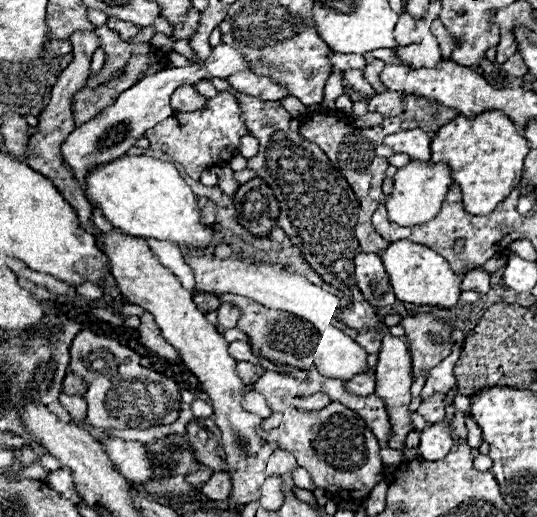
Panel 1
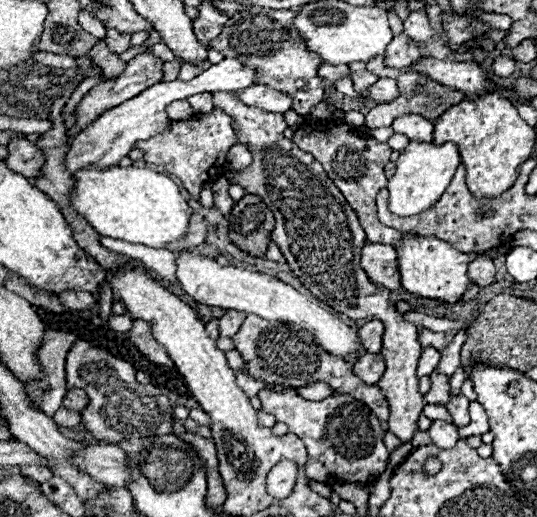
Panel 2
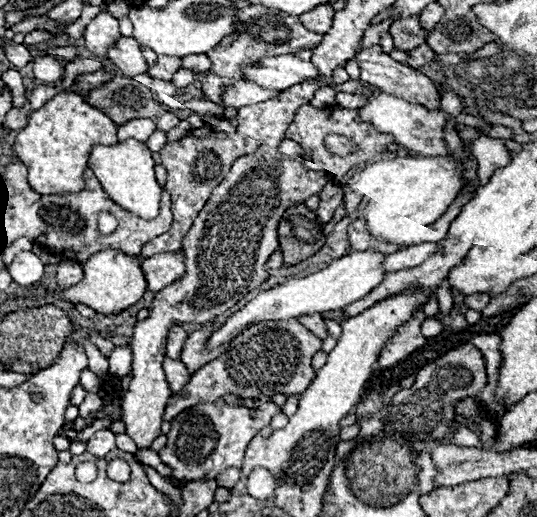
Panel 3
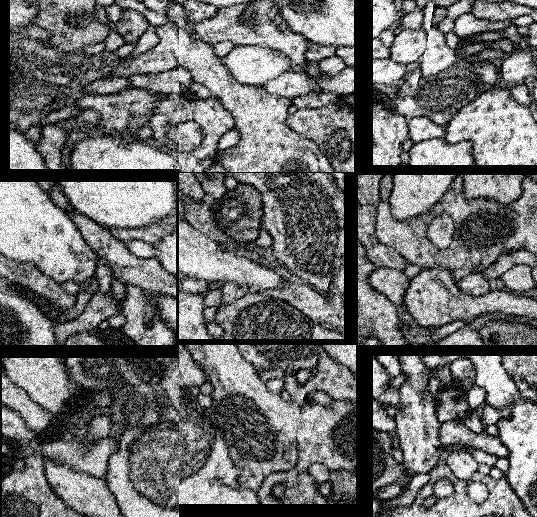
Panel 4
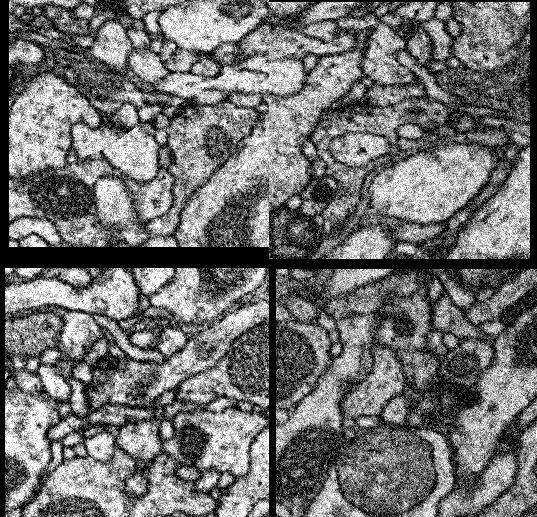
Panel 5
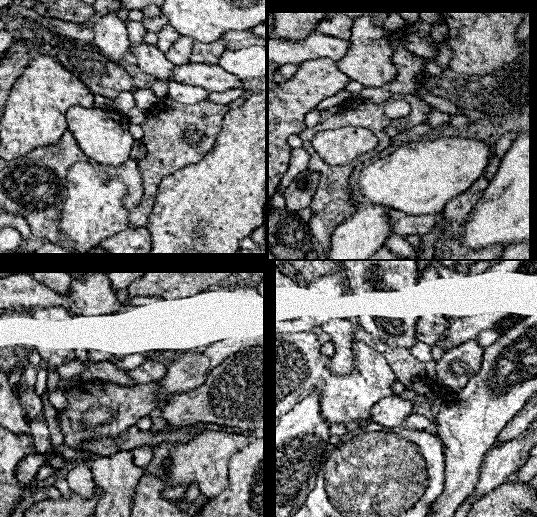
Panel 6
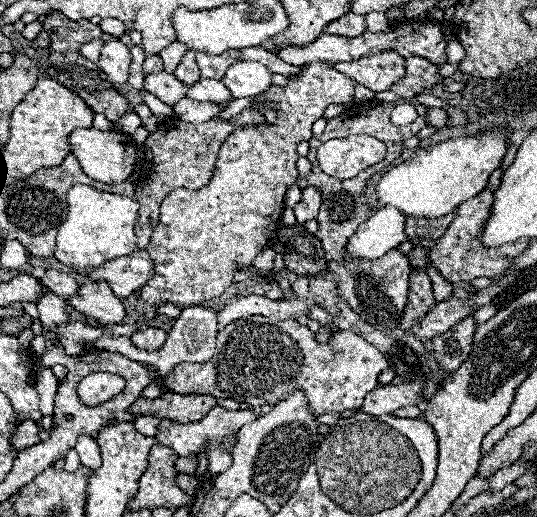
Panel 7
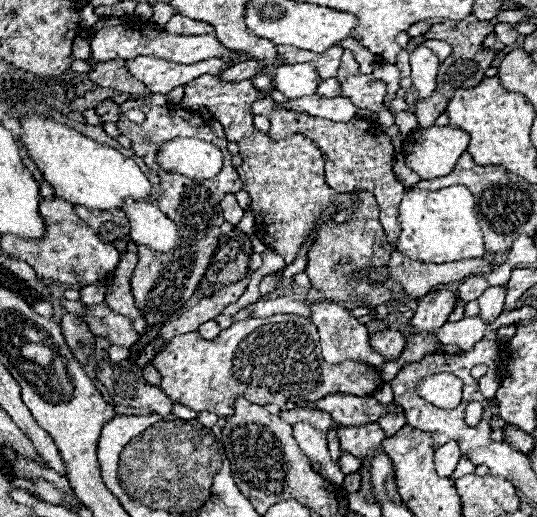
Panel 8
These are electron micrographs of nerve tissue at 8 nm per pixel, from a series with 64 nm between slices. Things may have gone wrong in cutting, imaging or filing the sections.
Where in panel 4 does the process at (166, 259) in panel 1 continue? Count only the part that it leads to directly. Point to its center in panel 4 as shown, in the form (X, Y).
(144, 251)

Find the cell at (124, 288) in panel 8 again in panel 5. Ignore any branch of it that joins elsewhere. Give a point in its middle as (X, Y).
(449, 319)

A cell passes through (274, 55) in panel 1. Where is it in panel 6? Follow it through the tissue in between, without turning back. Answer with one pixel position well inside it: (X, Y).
(282, 52)

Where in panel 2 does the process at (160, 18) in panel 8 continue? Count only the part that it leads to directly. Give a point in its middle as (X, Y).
(145, 70)

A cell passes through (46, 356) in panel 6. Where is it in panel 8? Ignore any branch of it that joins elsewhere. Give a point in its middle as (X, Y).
(490, 302)

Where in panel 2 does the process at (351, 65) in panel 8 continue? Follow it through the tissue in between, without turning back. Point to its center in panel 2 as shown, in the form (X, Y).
(363, 79)

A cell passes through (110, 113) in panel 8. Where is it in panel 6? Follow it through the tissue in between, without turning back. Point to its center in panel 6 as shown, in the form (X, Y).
(437, 119)

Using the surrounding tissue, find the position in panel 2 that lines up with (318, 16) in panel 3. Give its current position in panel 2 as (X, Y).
(205, 21)

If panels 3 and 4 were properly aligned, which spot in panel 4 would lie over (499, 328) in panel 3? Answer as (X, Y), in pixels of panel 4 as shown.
(49, 319)

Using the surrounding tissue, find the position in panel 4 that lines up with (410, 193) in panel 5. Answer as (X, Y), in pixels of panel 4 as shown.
(129, 192)

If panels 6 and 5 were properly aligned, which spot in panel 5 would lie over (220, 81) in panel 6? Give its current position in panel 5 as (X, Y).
(244, 82)

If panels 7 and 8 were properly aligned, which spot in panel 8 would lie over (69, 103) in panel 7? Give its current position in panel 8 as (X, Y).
(467, 103)

